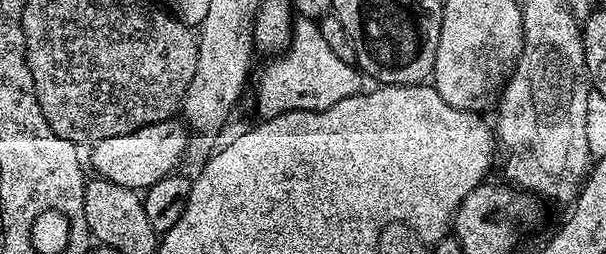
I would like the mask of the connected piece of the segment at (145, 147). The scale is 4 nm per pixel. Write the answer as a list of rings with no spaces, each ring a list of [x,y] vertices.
[[[176,122],[151,123],[134,133],[122,133],[122,137],[106,137],[91,144],[92,167],[96,170],[95,174],[99,178],[109,179],[114,185],[124,186],[137,193],[153,187],[179,168],[176,166],[179,165],[180,159],[182,163],[188,150],[189,132],[183,122]]]

